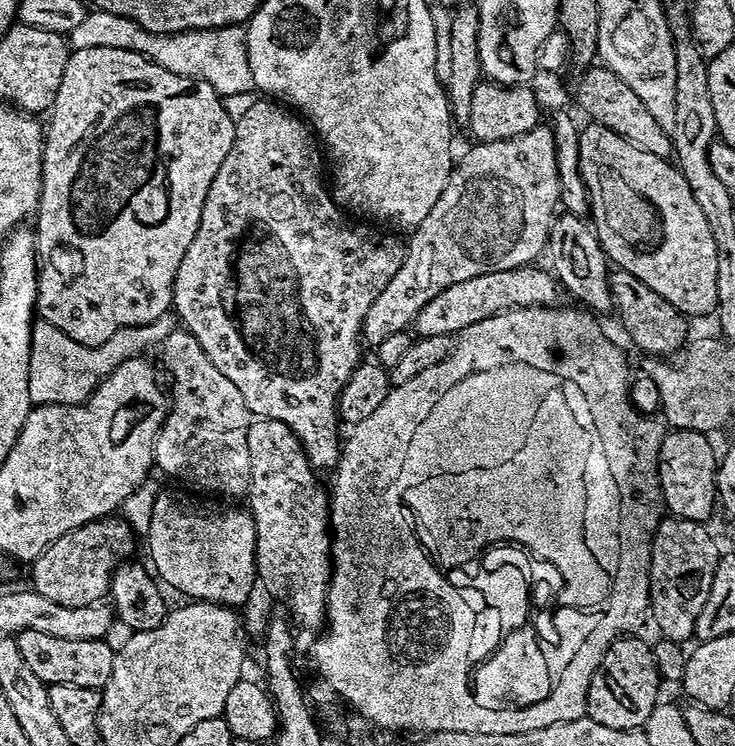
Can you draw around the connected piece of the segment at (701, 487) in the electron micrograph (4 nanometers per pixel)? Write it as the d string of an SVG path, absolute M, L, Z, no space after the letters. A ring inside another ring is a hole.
M675 429L663 437L660 447L660 489L664 495L664 507L671 515L683 520L704 522L712 512L712 507L717 507L718 493L716 490L716 470L718 467L718 452L712 449L712 444L707 435L690 429Z

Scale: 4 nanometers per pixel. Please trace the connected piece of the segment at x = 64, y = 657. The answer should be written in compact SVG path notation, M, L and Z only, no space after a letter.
M30 628L15 633L14 639L18 650L22 650L22 658L26 658L30 670L34 670L34 674L38 674L38 678L42 678L46 685L69 684L100 690L110 678L110 670L114 666L114 648L113 645L107 644L107 639L56 638Z

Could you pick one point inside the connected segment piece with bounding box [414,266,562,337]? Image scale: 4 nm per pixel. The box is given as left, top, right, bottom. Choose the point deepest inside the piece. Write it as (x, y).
(462, 304)

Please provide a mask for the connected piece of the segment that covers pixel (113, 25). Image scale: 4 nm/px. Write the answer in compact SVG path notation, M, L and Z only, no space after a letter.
M93 9L67 33L71 51L78 49L112 48L134 50L158 62L166 70L184 77L210 82L221 97L236 96L255 87L249 66L247 31L241 25L207 28L202 31L175 32L173 35L154 34L122 15Z

